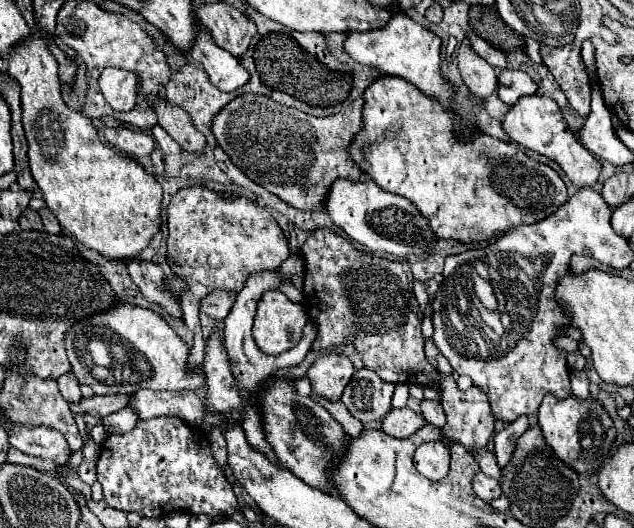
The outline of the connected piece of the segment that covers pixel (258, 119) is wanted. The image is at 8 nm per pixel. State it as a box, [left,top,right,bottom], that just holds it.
[213,94,363,210]

